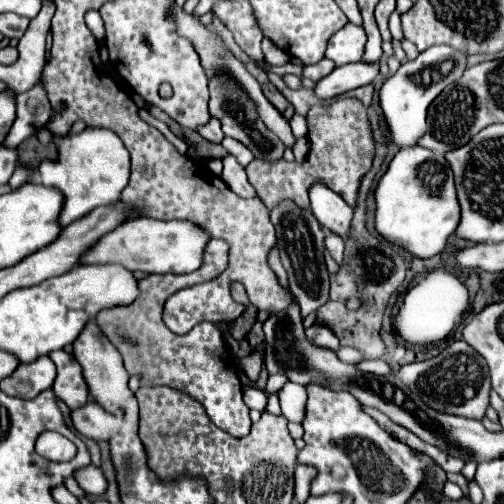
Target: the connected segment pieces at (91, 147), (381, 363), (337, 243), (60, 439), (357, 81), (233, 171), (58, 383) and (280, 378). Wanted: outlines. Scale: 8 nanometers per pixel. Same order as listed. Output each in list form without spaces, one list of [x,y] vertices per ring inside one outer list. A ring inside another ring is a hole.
[[[87,128],[79,134],[71,134],[65,138],[55,138],[57,144],[57,160],[49,160],[47,164],[39,164],[37,172],[41,176],[41,184],[47,188],[57,188],[63,194],[63,208],[59,214],[59,226],[65,228],[69,222],[87,216],[97,206],[109,206],[119,200],[125,184],[129,182],[129,152],[121,144],[119,136],[115,136],[107,128]]]
[[[363,360],[357,364],[357,368],[361,368],[361,372],[371,372],[377,376],[389,376],[391,368],[385,360]]]
[[[325,232],[325,248],[331,252],[331,256],[337,260],[337,264],[341,264],[343,260],[343,238],[337,238],[333,236],[333,232]]]
[[[43,432],[43,436],[37,438],[37,452],[45,458],[73,458],[75,444],[57,432]]]
[[[363,62],[345,64],[345,66],[337,66],[329,76],[319,80],[315,84],[313,92],[317,98],[329,100],[329,98],[341,96],[353,88],[371,84],[377,76],[379,76],[379,66],[375,66],[375,64],[363,64]]]
[[[225,156],[225,158],[223,158],[223,174],[221,174],[221,180],[223,180],[235,194],[239,194],[241,198],[257,196],[255,190],[253,190],[253,186],[251,186],[249,180],[247,180],[245,168],[243,168],[233,156]]]
[[[55,350],[49,354],[49,358],[57,366],[57,378],[53,384],[55,394],[73,410],[83,406],[89,400],[89,388],[83,380],[81,366],[73,358],[73,354],[65,350]]]
[[[273,374],[273,376],[269,376],[265,390],[267,390],[269,394],[273,394],[273,392],[281,390],[281,388],[283,388],[287,382],[289,382],[289,378],[287,378],[285,374]]]

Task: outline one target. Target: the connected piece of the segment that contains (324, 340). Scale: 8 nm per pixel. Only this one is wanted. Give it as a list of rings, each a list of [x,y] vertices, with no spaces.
[[[313,324],[311,328],[307,328],[305,336],[309,336],[309,340],[313,340],[313,344],[317,344],[317,346],[321,346],[321,348],[329,348],[329,350],[333,350],[333,352],[339,350],[339,340],[337,340],[337,336],[335,336],[329,328],[325,328],[325,326]]]

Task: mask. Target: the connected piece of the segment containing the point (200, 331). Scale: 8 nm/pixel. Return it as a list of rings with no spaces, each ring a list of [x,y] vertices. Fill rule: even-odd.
[[[209,240],[205,246],[203,264],[197,272],[189,274],[147,274],[139,280],[139,296],[129,306],[105,308],[97,314],[95,322],[109,342],[121,352],[127,372],[139,374],[145,386],[171,386],[187,392],[205,406],[207,416],[223,432],[233,438],[249,434],[251,418],[249,408],[241,400],[241,382],[237,376],[237,362],[227,350],[221,332],[211,322],[201,322],[185,336],[173,334],[163,322],[163,304],[177,290],[217,278],[227,268],[227,244],[223,240]]]

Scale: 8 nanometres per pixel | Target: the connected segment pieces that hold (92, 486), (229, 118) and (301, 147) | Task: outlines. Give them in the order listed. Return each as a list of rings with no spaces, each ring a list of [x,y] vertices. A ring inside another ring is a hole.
[[[87,466],[83,470],[79,470],[75,474],[75,480],[79,482],[79,486],[87,492],[87,494],[95,494],[95,496],[101,496],[105,490],[107,490],[107,480],[101,472],[101,468],[97,466]]]
[[[215,78],[209,82],[209,92],[211,92],[211,100],[209,100],[209,112],[211,116],[217,116],[223,124],[223,132],[225,136],[231,136],[235,140],[239,140],[241,144],[245,144],[253,156],[257,160],[267,160],[267,162],[277,162],[283,158],[285,152],[285,144],[273,136],[273,132],[269,132],[265,128],[265,124],[261,122],[261,118],[255,112],[255,104],[253,100],[229,78]]]
[[[303,136],[298,138],[293,146],[295,161],[298,163],[302,163],[309,150],[309,141],[307,140],[307,136]]]

